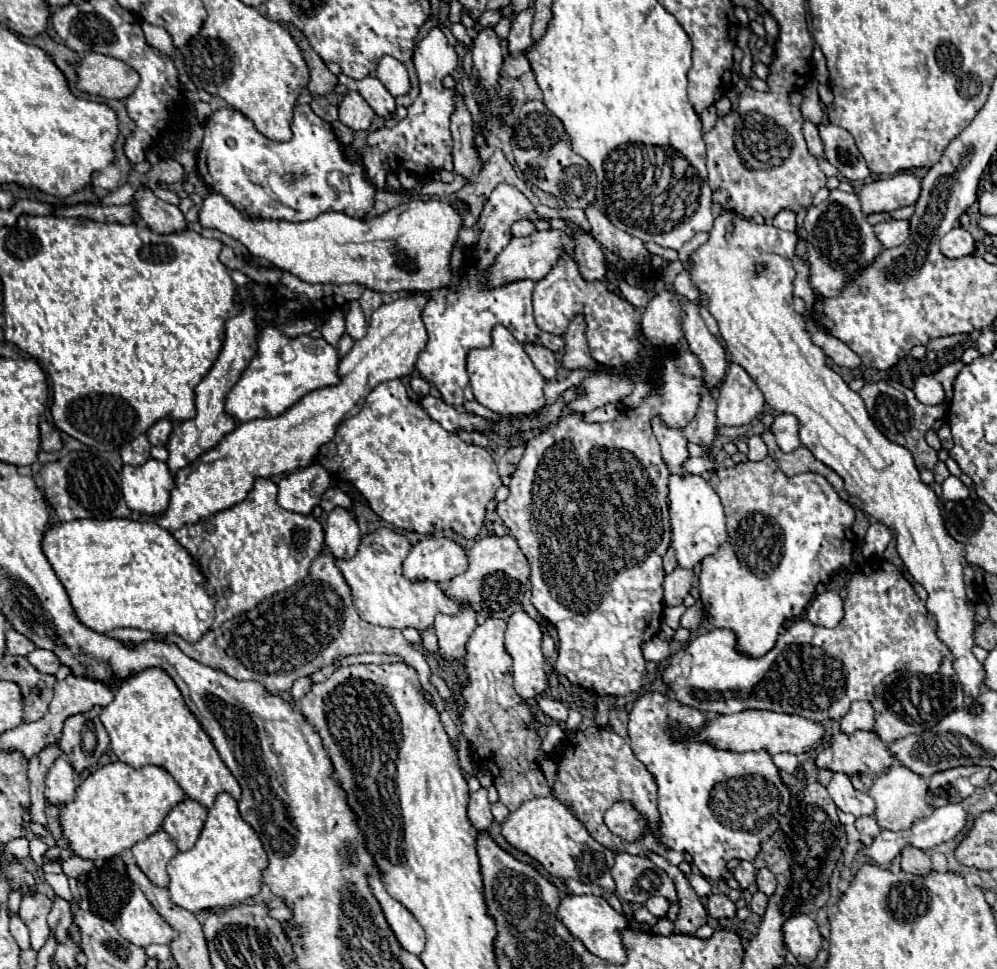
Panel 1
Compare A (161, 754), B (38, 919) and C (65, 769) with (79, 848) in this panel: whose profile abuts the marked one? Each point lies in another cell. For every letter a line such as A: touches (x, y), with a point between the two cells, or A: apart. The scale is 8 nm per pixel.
A: touches (154, 765)
B: apart
C: touches (72, 798)

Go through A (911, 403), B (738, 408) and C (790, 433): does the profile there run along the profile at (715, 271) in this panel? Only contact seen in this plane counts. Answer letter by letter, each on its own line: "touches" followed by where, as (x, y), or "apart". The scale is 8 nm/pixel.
A: touches (885, 435)
B: touches (752, 379)
C: touches (797, 422)

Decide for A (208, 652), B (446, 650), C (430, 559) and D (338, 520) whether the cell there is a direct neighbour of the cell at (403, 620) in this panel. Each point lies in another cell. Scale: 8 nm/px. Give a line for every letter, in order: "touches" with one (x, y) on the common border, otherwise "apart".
A: touches (355, 607)
B: touches (445, 614)
C: touches (415, 580)
D: touches (354, 554)

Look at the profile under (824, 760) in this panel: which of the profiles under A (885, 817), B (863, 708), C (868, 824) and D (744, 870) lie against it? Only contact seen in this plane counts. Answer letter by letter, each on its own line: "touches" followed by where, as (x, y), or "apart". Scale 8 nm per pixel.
A: touches (883, 771)
B: touches (855, 731)
C: apart
D: apart

